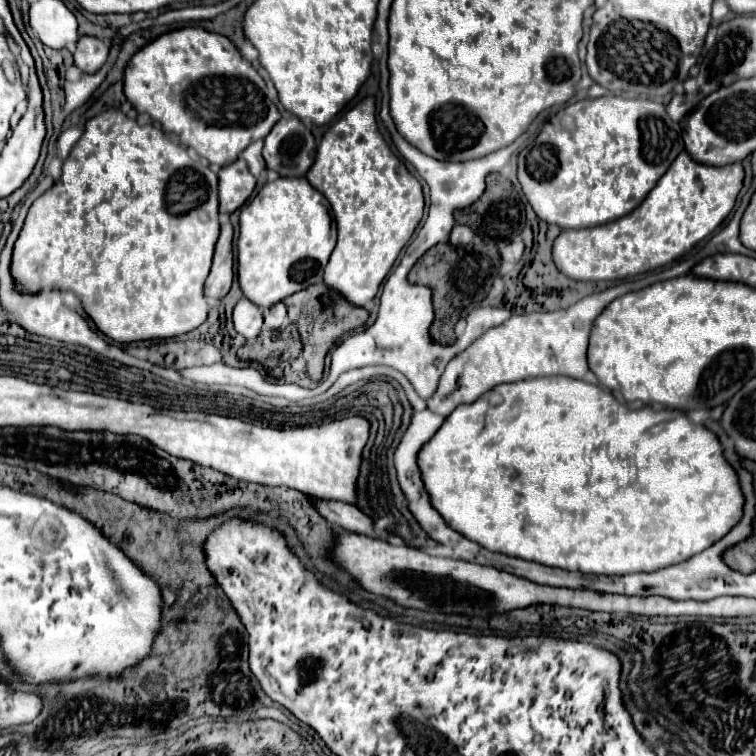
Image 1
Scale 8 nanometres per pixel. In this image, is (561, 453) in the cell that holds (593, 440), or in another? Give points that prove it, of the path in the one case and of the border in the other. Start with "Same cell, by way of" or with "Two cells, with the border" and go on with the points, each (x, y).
Same cell, by way of (580, 445)

